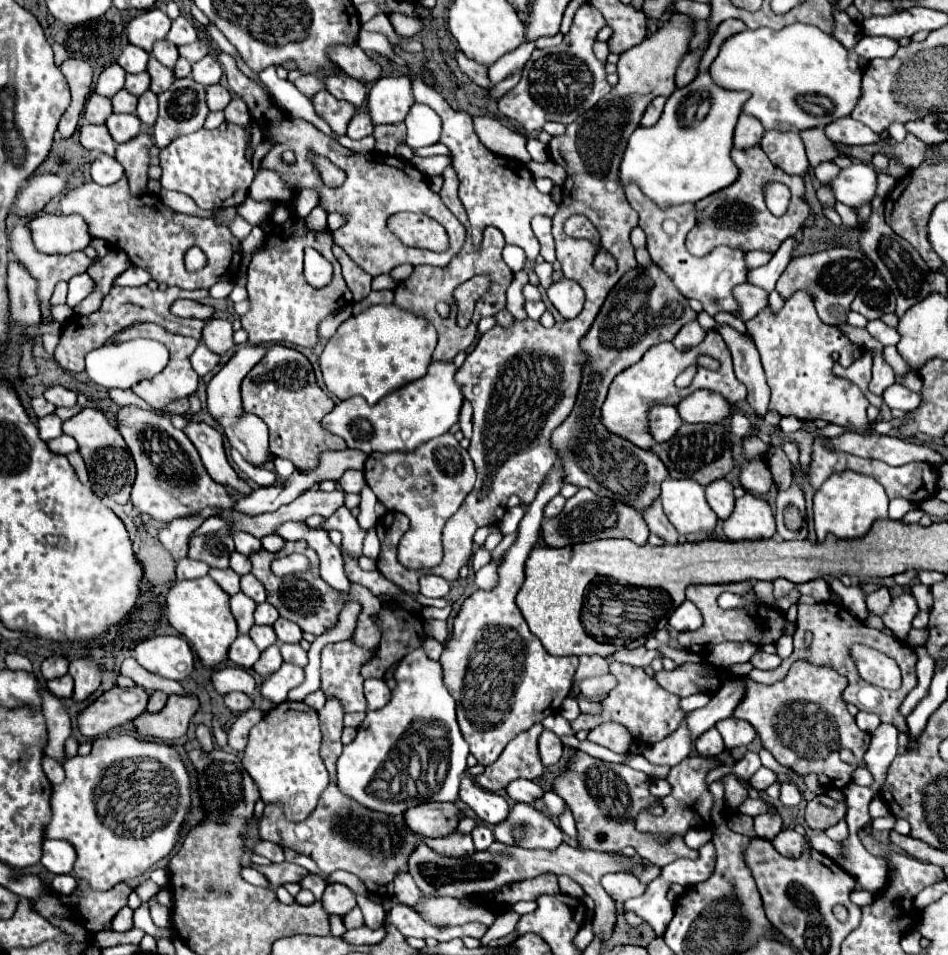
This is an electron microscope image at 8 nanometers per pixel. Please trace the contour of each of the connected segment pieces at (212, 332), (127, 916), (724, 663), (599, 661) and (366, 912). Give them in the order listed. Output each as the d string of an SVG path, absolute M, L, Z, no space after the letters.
M211 318L207 326L203 328L203 344L207 344L209 350L215 354L223 354L233 346L233 328L227 320L215 320Z
M125 906L117 916L115 916L115 922L111 924L113 930L117 932L127 932L133 928L133 910L129 906Z
M725 641L715 646L709 654L709 662L715 668L727 668L731 664L749 662L749 658L757 652L755 644L739 644L739 642Z
M582 655L579 658L579 668L577 668L577 674L575 674L575 682L573 682L573 690L575 694L571 696L577 696L577 684L579 680L583 678L604 675L609 673L609 660L605 658L599 658L597 655Z
M361 896L361 900L357 900L357 904L361 906L363 910L363 916L365 916L365 924L373 930L381 928L383 926L383 918L385 918L385 910L381 904L373 904L367 896Z

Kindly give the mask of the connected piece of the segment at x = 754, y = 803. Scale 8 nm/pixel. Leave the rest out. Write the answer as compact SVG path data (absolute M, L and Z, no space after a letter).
M747 798L747 800L741 804L739 812L743 812L743 814L755 818L755 816L767 812L767 804L765 804L765 802L759 802L759 800L755 800L755 798Z

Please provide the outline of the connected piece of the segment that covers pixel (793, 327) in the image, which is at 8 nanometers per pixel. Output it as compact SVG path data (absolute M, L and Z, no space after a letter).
M797 292L791 300L785 302L777 316L771 316L767 310L759 312L753 320L747 322L747 328L755 340L767 384L771 388L769 410L779 412L781 416L793 414L803 422L821 418L863 436L871 434L865 414L869 406L867 398L853 382L833 374L835 362L831 358L831 352L839 352L839 364L847 368L863 354L863 348L851 344L851 340L847 340L847 336L841 334L837 326L823 324L807 292Z

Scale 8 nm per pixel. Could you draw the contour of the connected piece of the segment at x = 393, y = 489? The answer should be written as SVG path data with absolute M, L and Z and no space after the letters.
M443 434L433 440L427 440L421 444L415 452L389 452L389 454L369 454L365 462L365 480L371 486L371 490L377 494L379 502L385 504L387 510L403 512L411 520L411 528L401 538L399 544L399 562L407 568L433 568L443 558L441 552L441 532L443 524L449 520L451 514L455 514L465 500L465 496L471 492L475 484L475 468L469 452L461 448L461 444L455 440L453 434Z

